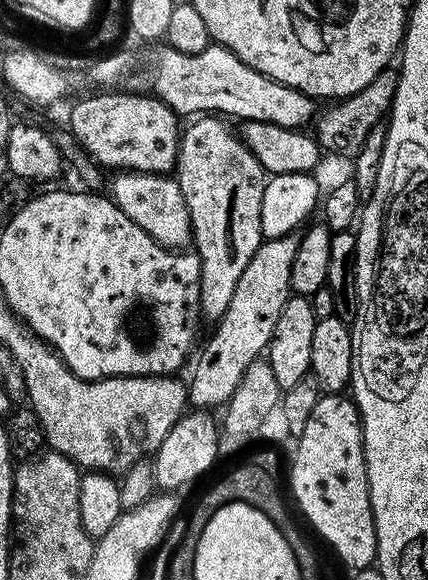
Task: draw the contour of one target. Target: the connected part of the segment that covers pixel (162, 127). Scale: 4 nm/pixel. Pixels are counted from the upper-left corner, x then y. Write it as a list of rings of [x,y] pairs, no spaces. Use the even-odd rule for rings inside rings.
[[[99,90],[96,96],[87,96],[71,108],[69,130],[81,142],[81,146],[104,169],[124,172],[170,173],[179,157],[181,120],[164,100],[153,94],[140,94],[135,90]]]

